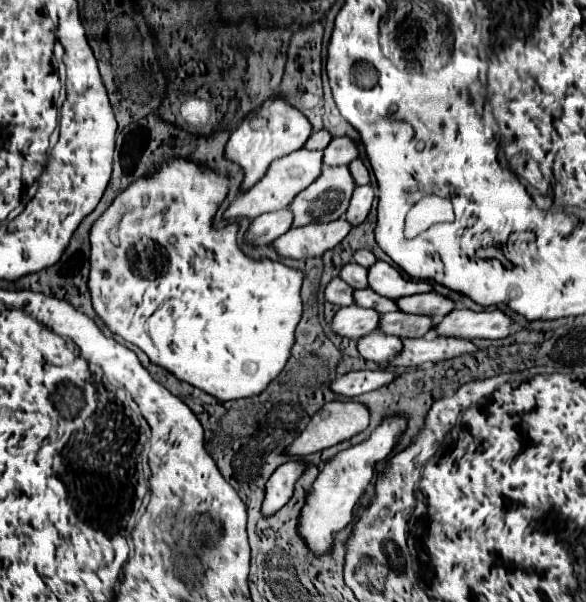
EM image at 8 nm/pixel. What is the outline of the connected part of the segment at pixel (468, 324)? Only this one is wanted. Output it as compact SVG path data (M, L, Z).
M455 309L447 313L439 323L433 325L433 331L439 337L457 337L457 339L503 339L509 335L511 319L499 309L491 311L471 311Z

